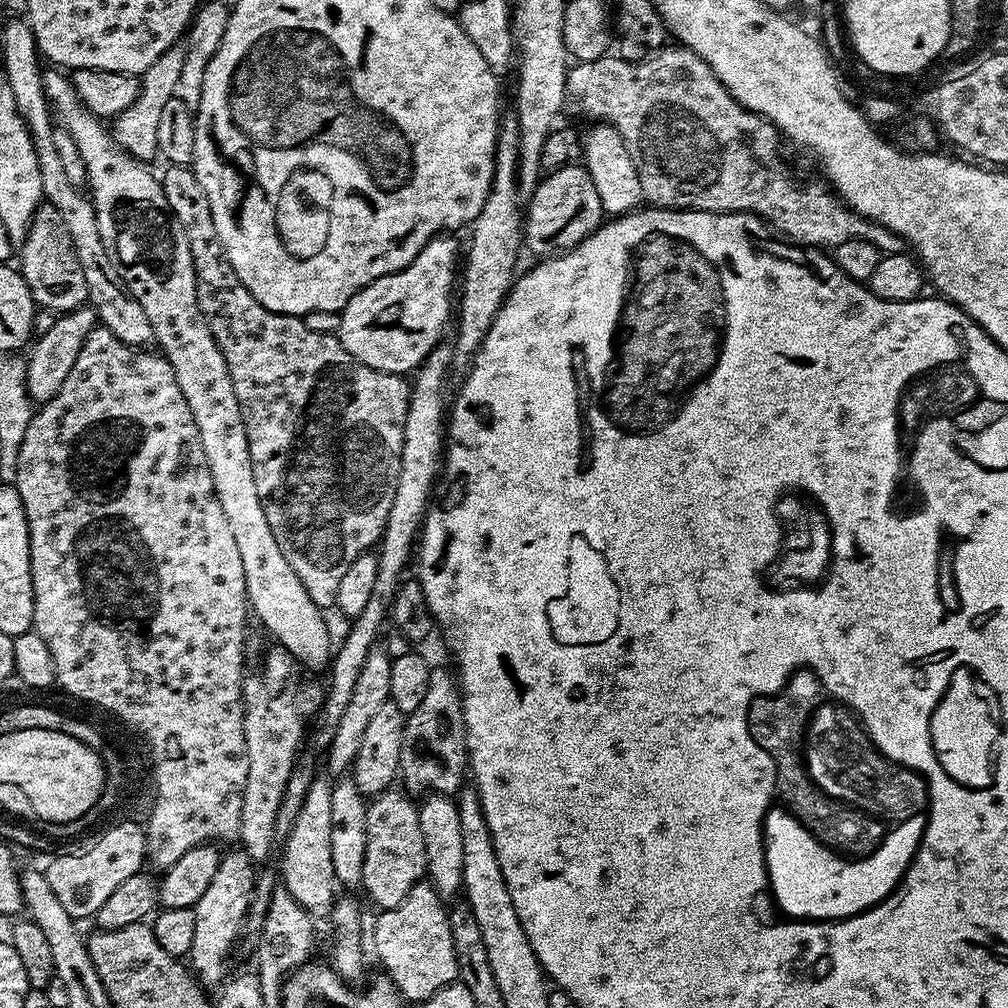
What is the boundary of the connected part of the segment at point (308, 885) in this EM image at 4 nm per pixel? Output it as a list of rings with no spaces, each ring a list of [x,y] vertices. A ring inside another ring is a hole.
[[[316,775],[310,790],[306,790],[302,810],[298,812],[294,826],[283,841],[283,844],[285,843],[283,885],[288,889],[288,893],[314,918],[327,917],[331,913],[332,904],[338,895],[338,881],[334,874],[334,858],[330,858],[332,785],[333,781],[327,775]]]

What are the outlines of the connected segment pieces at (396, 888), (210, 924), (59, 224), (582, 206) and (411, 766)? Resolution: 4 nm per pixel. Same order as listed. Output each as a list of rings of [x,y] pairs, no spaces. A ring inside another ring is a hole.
[[[400,790],[381,792],[368,804],[366,862],[362,866],[362,878],[359,885],[362,889],[364,888],[365,894],[377,904],[377,909],[397,908],[406,898],[406,894],[410,894],[412,887],[425,879],[427,871],[426,842],[422,842],[422,826],[420,825],[420,810],[417,801],[411,795]]]
[[[243,850],[228,853],[225,851],[221,855],[210,886],[202,898],[198,898],[195,904],[198,926],[194,930],[190,961],[192,960],[191,967],[201,985],[219,985],[229,975],[228,955],[240,936],[240,928],[242,932],[248,919],[248,908],[252,905],[252,892],[256,888],[257,875],[257,865]]]
[[[41,203],[40,209],[34,214],[32,225],[28,227],[26,238],[19,245],[18,260],[19,256],[18,271],[22,283],[27,286],[29,297],[36,303],[37,309],[45,308],[61,314],[88,304],[86,274],[82,274],[82,266],[70,242],[66,222],[62,222],[62,214],[58,214],[54,205]]]
[[[569,162],[558,170],[548,172],[536,185],[532,195],[527,197],[526,211],[522,216],[522,244],[536,258],[547,258],[578,247],[605,220],[606,213],[598,198],[594,178],[590,178],[587,168]]]
[[[433,667],[430,674],[430,687],[419,706],[407,713],[402,730],[402,758],[400,759],[399,779],[405,793],[416,798],[423,798],[429,794],[455,797],[465,787],[468,767],[468,739],[464,725],[464,698],[460,694],[458,676],[451,667]]]

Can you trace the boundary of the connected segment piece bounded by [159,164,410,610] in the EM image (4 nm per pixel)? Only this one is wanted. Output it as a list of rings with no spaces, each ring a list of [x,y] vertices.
[[[168,164],[164,176],[159,177],[162,190],[166,194],[166,202],[170,202],[170,210],[174,210],[174,218],[182,222],[182,230],[186,230],[186,242],[190,242],[190,258],[194,258],[194,278],[198,290],[198,306],[208,323],[210,334],[222,350],[222,358],[226,358],[226,370],[230,370],[230,382],[234,382],[234,398],[238,398],[238,406],[242,414],[242,422],[246,426],[246,442],[250,446],[250,462],[254,466],[254,486],[258,486],[258,498],[264,507],[266,522],[270,522],[270,530],[274,530],[274,538],[286,554],[286,562],[294,566],[294,574],[306,586],[310,598],[322,610],[331,609],[336,603],[338,586],[346,570],[350,570],[354,560],[362,553],[375,549],[384,534],[384,527],[390,518],[390,506],[394,502],[394,492],[398,490],[398,468],[402,466],[402,436],[406,430],[406,414],[408,413],[408,393],[410,384],[403,375],[394,372],[374,370],[362,362],[355,360],[340,345],[339,335],[326,332],[319,333],[304,325],[299,316],[287,316],[281,312],[271,312],[234,274],[234,266],[224,253],[222,242],[218,238],[218,230],[214,230],[214,218],[210,214],[210,198],[206,198],[206,190],[202,190],[202,182],[198,182],[195,171],[186,164]]]

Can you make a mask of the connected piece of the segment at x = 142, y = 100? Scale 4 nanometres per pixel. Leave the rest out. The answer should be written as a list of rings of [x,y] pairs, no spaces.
[[[177,46],[166,50],[166,54],[162,54],[158,58],[158,62],[154,62],[154,66],[150,66],[139,77],[140,93],[138,98],[134,98],[134,106],[126,106],[126,110],[122,110],[122,114],[111,121],[110,131],[113,140],[139,162],[148,162],[151,156],[155,157],[157,155],[158,122],[162,110],[166,107],[166,102],[170,102],[170,98],[176,95],[178,78],[182,74],[183,61],[183,47]]]

